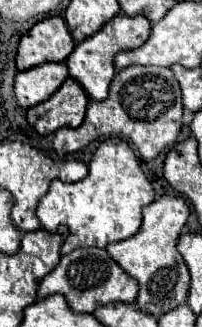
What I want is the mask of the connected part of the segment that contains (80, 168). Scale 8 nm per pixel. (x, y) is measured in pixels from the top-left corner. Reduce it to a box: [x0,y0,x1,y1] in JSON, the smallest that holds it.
[64,160,88,182]

